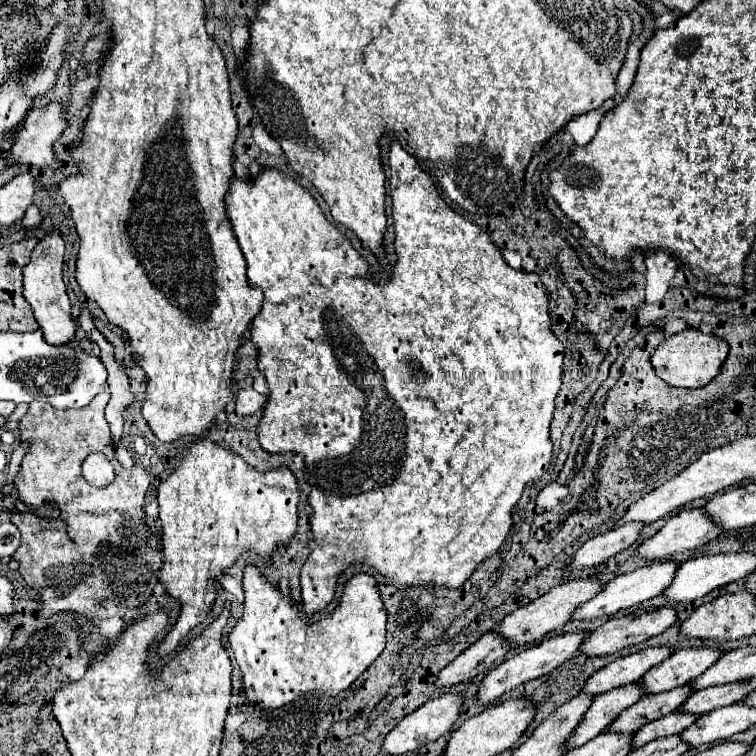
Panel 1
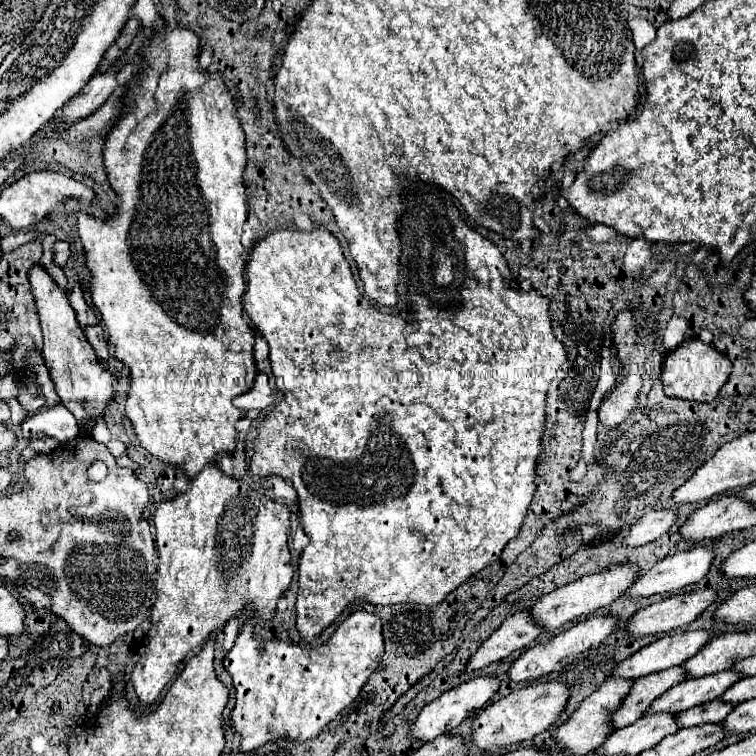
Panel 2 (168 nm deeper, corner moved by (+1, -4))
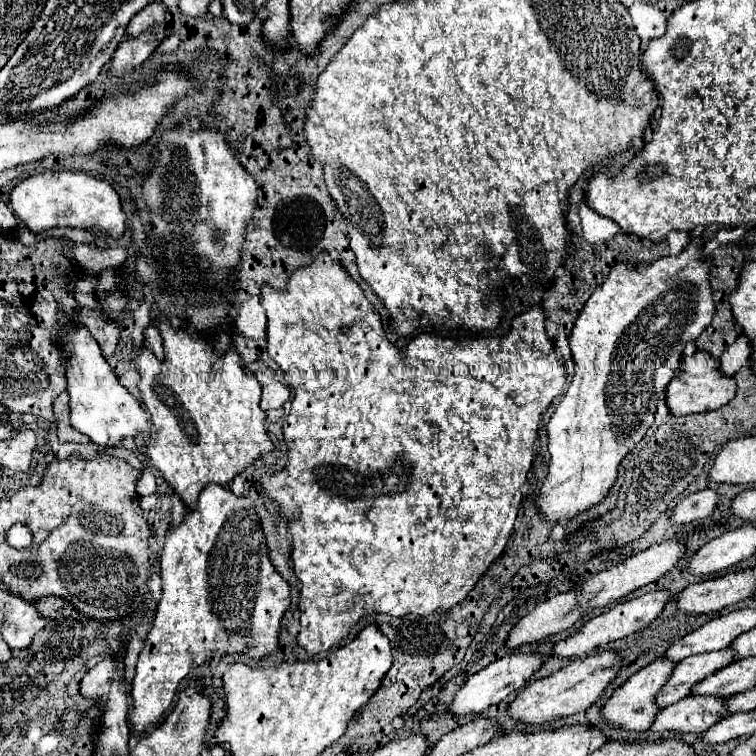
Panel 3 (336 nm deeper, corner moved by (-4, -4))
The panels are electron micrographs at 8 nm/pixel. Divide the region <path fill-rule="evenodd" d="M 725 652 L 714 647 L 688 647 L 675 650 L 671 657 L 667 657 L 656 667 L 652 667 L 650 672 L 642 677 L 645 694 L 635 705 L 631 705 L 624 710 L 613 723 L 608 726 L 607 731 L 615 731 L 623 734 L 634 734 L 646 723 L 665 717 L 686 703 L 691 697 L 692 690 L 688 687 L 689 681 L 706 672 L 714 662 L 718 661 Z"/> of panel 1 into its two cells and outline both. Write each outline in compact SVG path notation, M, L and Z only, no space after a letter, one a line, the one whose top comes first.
M688 647L675 650L671 657L667 657L659 665L652 667L650 672L642 677L641 681L645 694L662 693L675 689L675 687L688 686L689 681L706 672L724 653L722 649L714 649L714 647Z
M688 686L675 687L662 693L644 694L635 705L624 710L607 731L615 731L623 734L634 734L646 723L665 717L686 703L691 697L692 690Z

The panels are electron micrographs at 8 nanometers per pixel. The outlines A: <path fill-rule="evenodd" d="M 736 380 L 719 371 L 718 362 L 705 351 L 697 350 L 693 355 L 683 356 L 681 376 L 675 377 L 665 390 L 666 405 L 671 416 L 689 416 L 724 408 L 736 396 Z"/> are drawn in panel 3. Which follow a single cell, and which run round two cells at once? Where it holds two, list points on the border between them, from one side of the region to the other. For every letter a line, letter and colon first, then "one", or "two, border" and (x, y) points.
A: one

